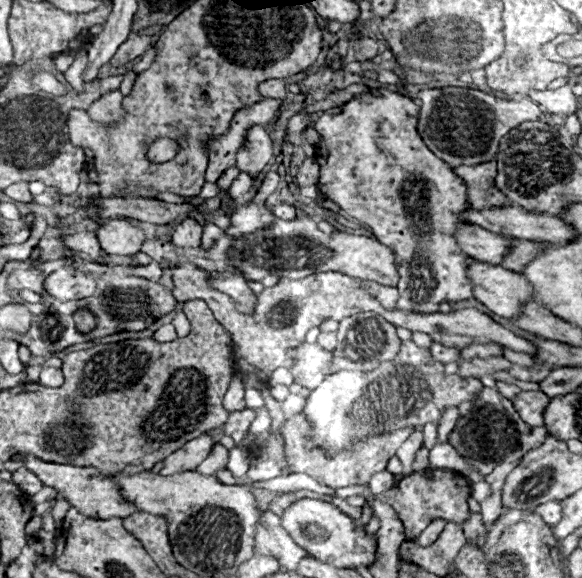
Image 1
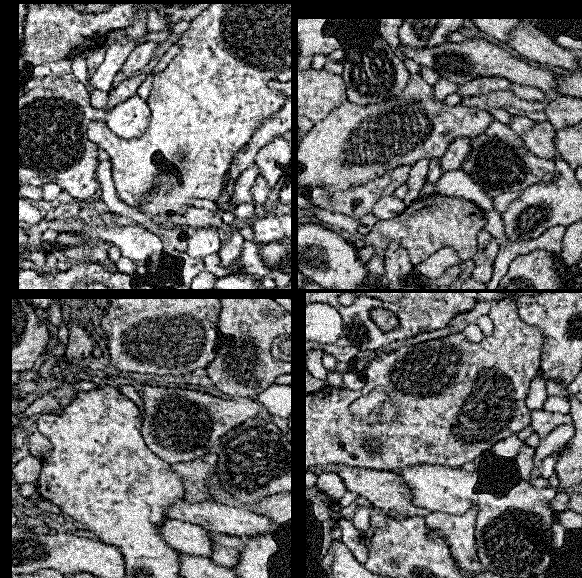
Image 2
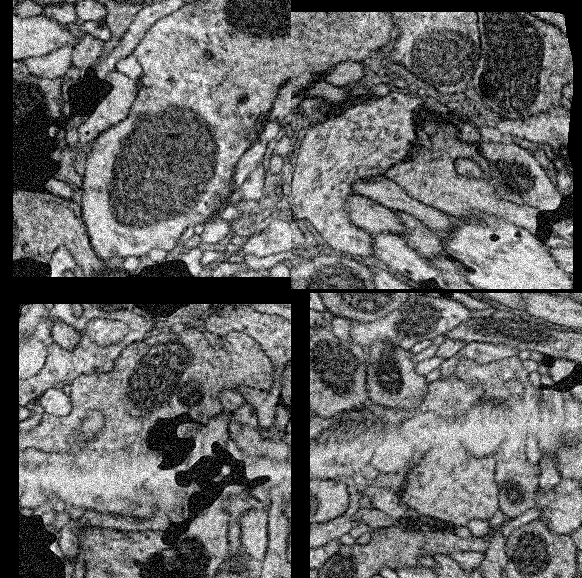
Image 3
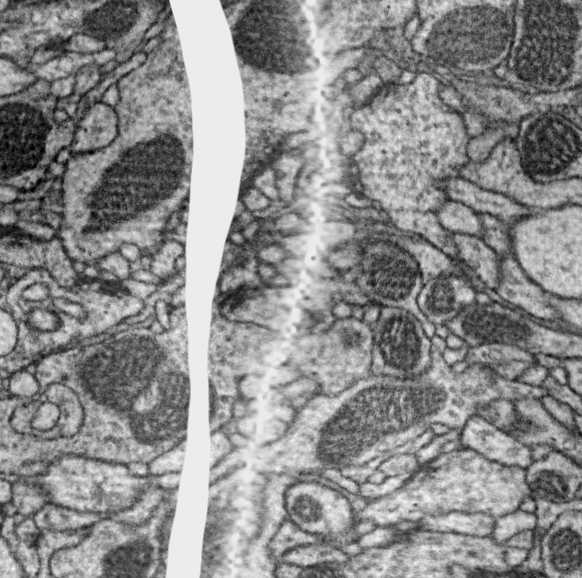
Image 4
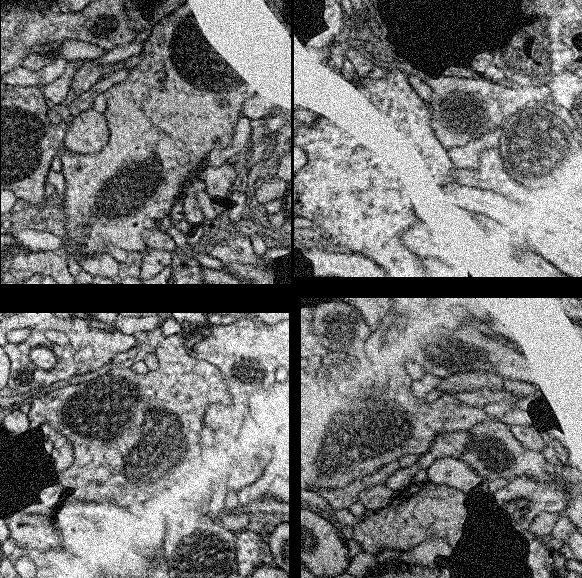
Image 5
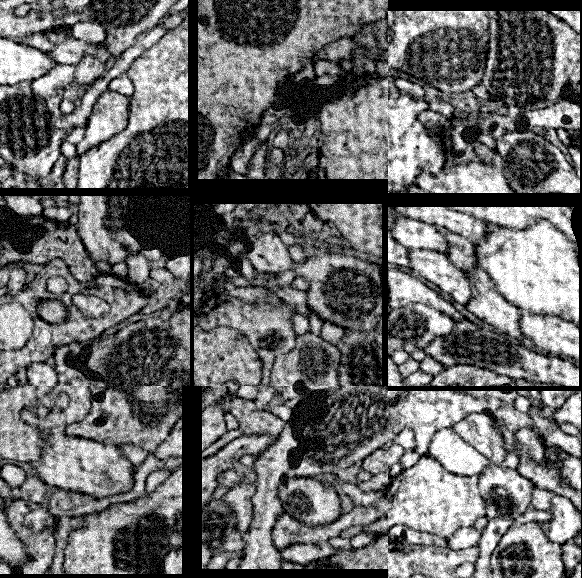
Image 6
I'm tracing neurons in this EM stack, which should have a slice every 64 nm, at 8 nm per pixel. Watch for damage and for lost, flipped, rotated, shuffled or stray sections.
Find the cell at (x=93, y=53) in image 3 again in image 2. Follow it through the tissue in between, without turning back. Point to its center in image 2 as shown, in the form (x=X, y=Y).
(x=143, y=54)

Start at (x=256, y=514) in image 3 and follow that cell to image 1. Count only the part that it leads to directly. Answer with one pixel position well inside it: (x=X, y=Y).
(x=271, y=540)

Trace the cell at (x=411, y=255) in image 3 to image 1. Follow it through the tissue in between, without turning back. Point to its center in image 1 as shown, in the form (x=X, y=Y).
(x=503, y=291)

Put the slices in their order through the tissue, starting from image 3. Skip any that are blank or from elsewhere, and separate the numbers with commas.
3, 6, 4, 5, 2, 1

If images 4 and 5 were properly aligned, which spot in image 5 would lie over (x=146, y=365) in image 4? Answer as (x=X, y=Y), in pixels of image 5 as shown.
(x=132, y=400)

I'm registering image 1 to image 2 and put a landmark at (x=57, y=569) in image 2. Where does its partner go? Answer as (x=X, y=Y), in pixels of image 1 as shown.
(x=337, y=270)

